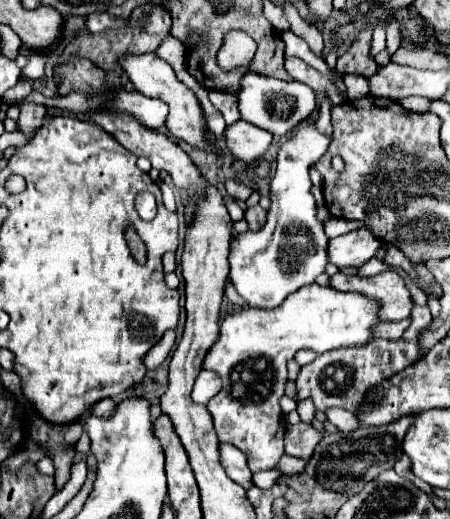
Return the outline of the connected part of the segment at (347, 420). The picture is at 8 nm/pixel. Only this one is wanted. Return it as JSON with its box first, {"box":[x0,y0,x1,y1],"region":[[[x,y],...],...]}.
{"box":[324,408,358,432],"region":[[[332,408],[332,410],[326,410],[324,412],[328,422],[332,422],[338,430],[342,432],[352,432],[358,428],[358,422],[354,420],[354,414],[350,414],[348,410],[338,410],[338,408]]]}

